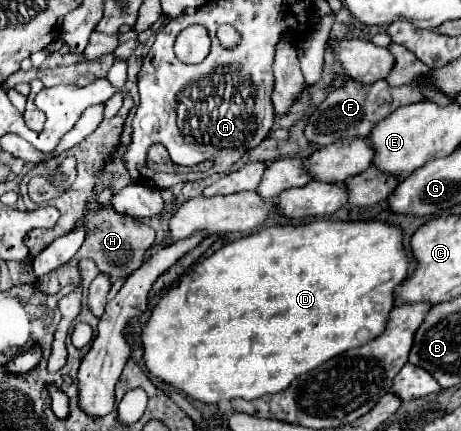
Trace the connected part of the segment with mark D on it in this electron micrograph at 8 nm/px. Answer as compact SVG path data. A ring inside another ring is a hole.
M318 219L306 225L284 225L284 227L266 227L258 233L252 233L248 237L236 239L224 247L220 247L210 257L204 257L202 261L194 263L182 277L178 287L168 289L160 301L154 305L152 315L142 325L142 347L144 347L144 363L150 375L160 379L166 385L172 385L174 389L186 393L188 397L206 403L206 405L218 405L222 401L230 401L236 397L242 399L258 399L268 393L280 393L284 391L296 377L316 369L320 363L354 349L358 345L366 345L376 335L384 331L386 319L390 309L394 307L392 291L398 283L402 283L408 275L408 267L412 259L402 249L402 231L398 227L380 223L380 221L338 221L338 219Z

